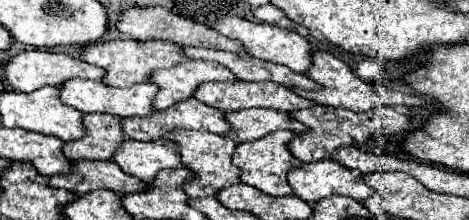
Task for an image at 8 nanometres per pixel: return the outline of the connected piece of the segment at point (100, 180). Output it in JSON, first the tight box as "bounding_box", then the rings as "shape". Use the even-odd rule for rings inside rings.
{"bounding_box":[51,160,149,195],"shape":[[[77,160],[77,172],[73,176],[51,176],[51,184],[57,188],[73,190],[77,195],[84,195],[91,190],[113,190],[119,194],[135,194],[149,190],[149,184],[131,176],[117,166],[117,162],[89,162]]]}

